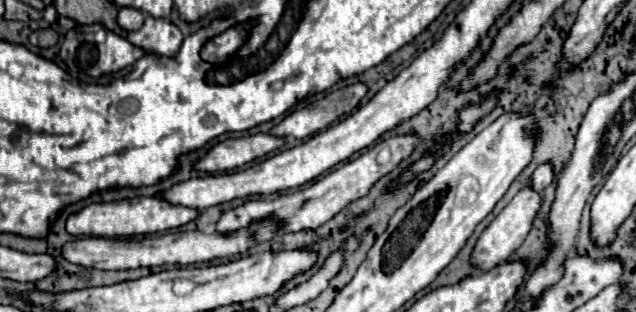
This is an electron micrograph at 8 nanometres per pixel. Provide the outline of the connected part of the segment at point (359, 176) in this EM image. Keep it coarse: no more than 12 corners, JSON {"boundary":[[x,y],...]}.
{"boundary":[[418,136],[382,140],[306,190],[228,210],[216,234],[274,218],[314,230],[412,154]]}

